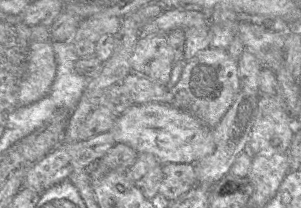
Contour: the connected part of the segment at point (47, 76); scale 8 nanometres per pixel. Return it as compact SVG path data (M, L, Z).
M30 42L26 73L21 81L18 106L32 104L46 96L56 76L56 59L52 42Z

